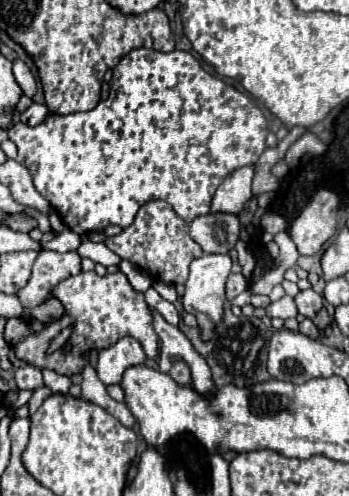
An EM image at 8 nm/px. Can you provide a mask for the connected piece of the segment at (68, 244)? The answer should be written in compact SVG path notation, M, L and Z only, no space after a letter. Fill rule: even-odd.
M64 230L54 240L44 242L44 248L56 250L56 252L68 252L68 250L76 250L78 244L80 244L80 236L74 234L72 230Z

